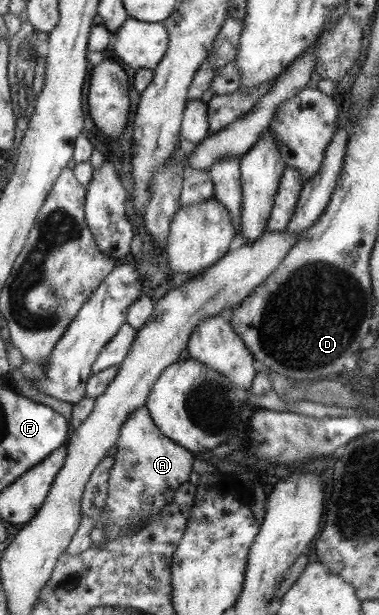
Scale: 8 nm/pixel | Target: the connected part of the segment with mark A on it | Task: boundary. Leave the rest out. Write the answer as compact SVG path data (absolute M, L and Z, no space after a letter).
M145 405L137 408L121 424L115 449L117 452L113 456L113 466L107 477L107 497L100 515L93 518L94 523L99 520L105 527L103 542L115 540L125 530L131 530L130 527L150 515L159 515L165 505L173 500L175 490L189 481L193 462L191 452L159 432Z

